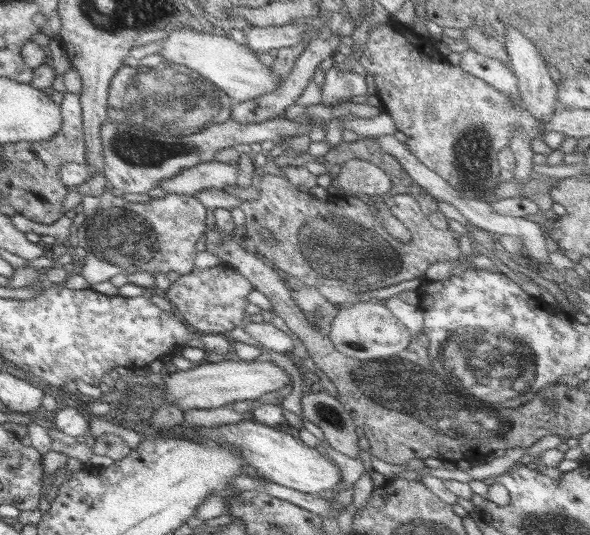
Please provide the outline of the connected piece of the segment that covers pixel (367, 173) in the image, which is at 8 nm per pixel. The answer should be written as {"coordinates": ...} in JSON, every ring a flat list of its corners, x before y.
{"coordinates":[[348,160,334,177,348,195,372,200,384,198,391,188,390,176,377,165,364,160]]}

